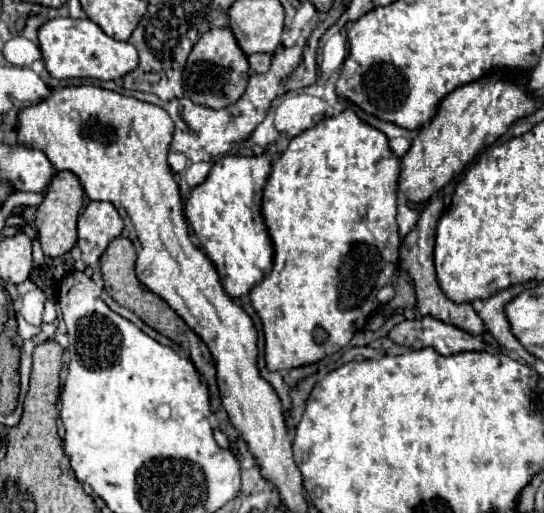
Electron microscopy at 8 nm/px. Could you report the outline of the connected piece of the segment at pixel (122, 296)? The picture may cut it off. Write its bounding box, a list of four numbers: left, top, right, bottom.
[100,236,216,384]

